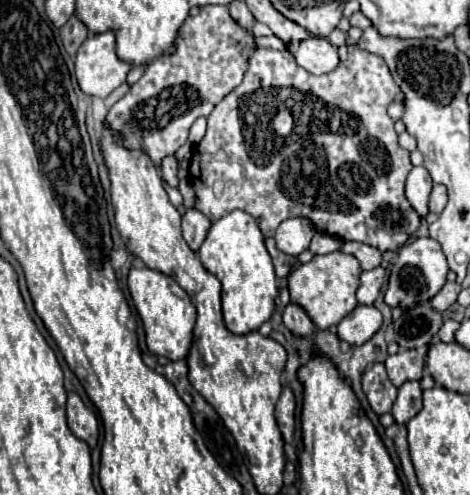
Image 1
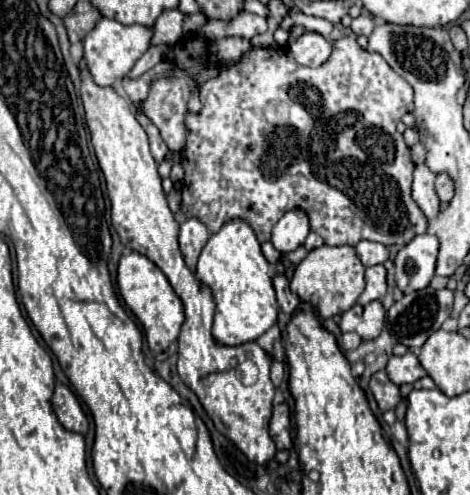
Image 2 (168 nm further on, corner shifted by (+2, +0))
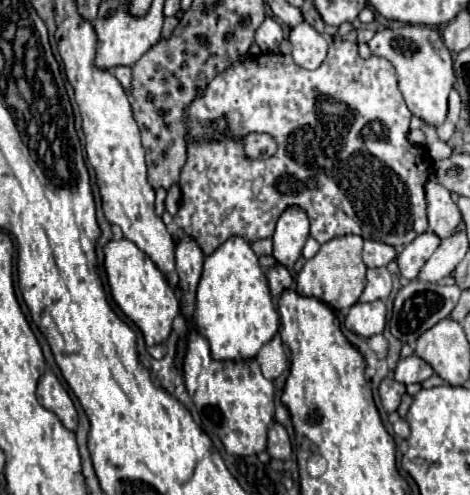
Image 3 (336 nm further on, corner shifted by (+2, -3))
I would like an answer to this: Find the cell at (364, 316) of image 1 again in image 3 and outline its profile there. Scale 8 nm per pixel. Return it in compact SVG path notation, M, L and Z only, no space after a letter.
M381 300L363 304L357 302L351 306L347 318L345 318L345 326L347 330L353 330L355 334L369 338L373 334L381 334L385 328L385 320L387 320L387 308Z

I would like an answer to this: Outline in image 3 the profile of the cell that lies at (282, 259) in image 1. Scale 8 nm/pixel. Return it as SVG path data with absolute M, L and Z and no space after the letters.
M265 238L265 240L255 240L255 242L251 244L251 248L253 248L253 252L255 252L257 256L271 256L273 240L271 240L271 238Z

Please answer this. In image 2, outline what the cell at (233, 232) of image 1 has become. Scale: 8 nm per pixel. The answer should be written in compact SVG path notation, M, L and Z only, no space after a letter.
M227 221L203 247L195 271L197 279L211 287L215 299L213 337L223 345L241 345L259 339L277 321L277 301L271 267L261 253L253 229L241 221Z

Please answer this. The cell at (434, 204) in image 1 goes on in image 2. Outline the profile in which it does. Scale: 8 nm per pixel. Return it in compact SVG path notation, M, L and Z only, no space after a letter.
M445 173L437 175L437 179L435 179L435 191L437 191L437 195L439 195L439 199L441 199L443 205L447 201L451 201L451 197L453 197L453 181L449 179L449 175L445 175Z

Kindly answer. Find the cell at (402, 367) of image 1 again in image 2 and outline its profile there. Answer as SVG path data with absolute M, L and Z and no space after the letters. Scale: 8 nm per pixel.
M407 351L405 355L397 357L393 355L387 363L387 375L395 385L403 385L403 383L415 383L417 379L425 377L425 369L421 367L417 355L413 351Z

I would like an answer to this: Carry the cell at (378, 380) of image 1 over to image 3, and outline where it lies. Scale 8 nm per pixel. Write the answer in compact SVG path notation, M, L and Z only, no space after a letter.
M385 378L379 386L379 396L381 396L381 404L383 404L385 412L395 412L399 408L403 394L405 394L405 384L401 384L393 378Z

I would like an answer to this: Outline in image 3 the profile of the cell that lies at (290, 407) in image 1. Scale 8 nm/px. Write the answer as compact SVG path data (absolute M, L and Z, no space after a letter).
M273 422L269 426L267 454L271 458L277 458L277 460L289 460L291 458L291 440L289 440L287 430L279 422Z

